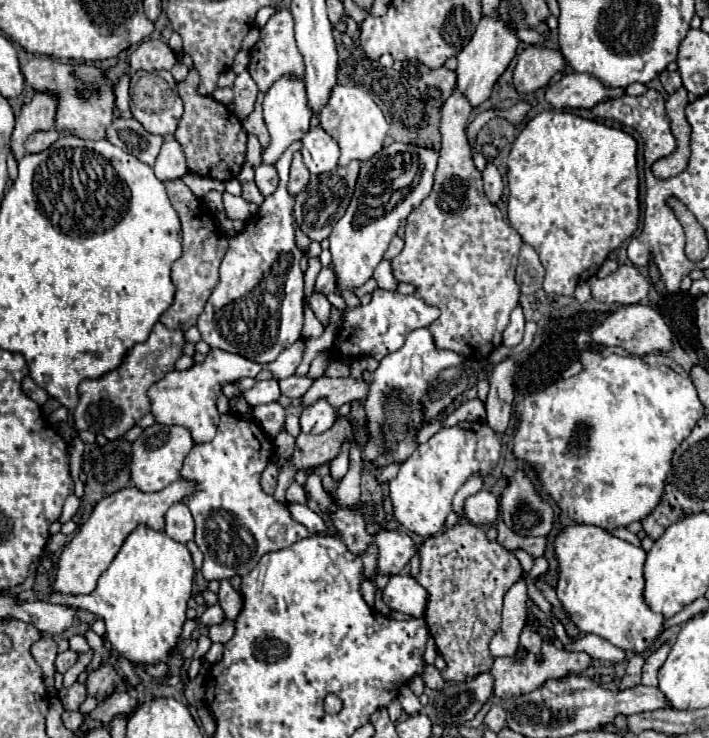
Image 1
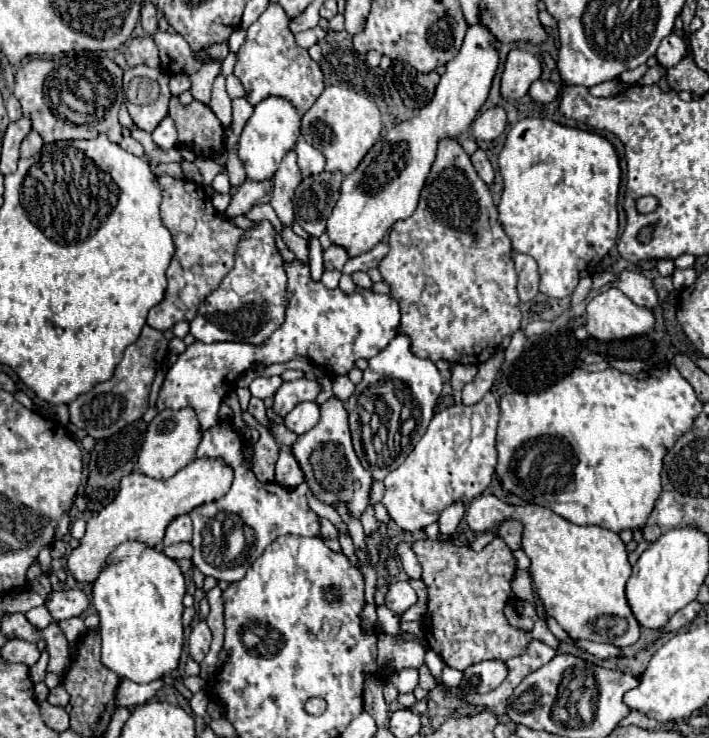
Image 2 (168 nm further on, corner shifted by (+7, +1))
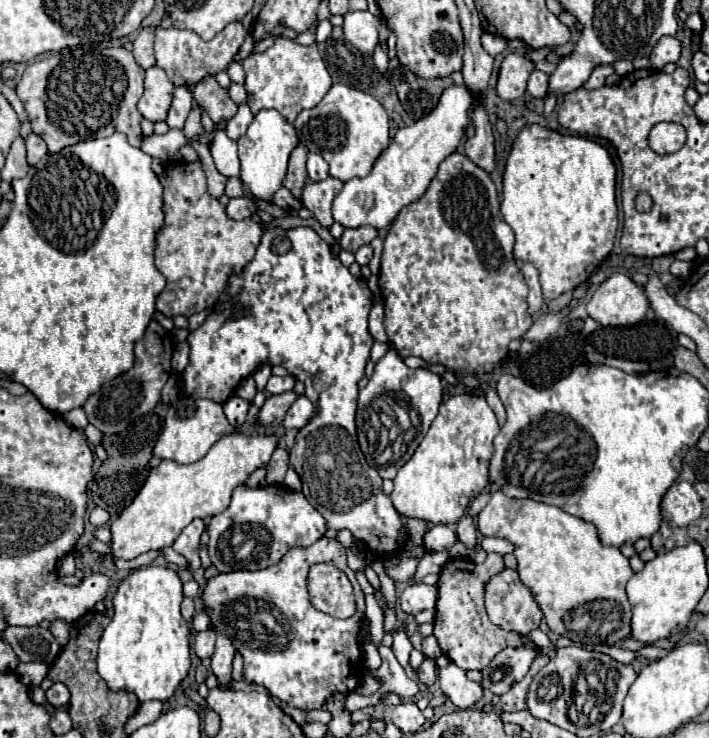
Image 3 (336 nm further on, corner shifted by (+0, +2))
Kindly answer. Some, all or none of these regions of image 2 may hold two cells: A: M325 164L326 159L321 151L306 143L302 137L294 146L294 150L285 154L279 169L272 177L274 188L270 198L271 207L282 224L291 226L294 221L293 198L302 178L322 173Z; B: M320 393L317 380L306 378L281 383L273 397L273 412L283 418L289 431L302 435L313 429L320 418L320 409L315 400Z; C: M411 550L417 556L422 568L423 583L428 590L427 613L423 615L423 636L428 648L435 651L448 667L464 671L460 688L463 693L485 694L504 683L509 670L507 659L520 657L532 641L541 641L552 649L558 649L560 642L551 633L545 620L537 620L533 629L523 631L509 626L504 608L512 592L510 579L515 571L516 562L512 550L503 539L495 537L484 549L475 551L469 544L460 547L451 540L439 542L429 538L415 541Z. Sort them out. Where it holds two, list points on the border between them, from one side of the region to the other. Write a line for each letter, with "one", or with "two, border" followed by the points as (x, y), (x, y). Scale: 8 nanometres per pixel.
A: two, border (294, 150), (297, 156), (298, 169), (303, 176)
B: two, border (314, 402), (312, 400), (299, 402), (283, 418)
C: two, border (506, 661), (501, 658), (481, 660), (471, 664), (464, 671)

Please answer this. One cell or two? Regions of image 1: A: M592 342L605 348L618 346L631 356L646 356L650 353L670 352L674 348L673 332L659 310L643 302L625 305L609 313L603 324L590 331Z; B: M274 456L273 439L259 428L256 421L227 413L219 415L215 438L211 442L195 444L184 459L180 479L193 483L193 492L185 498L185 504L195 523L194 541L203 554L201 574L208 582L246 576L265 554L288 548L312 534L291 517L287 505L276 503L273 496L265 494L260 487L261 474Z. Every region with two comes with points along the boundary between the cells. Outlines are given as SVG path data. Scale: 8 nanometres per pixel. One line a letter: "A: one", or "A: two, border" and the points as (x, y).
A: one
B: one

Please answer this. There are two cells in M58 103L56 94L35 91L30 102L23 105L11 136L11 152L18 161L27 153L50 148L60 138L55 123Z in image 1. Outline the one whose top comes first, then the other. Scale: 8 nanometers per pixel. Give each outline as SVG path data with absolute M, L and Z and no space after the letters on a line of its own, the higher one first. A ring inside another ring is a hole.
M35 91L30 102L23 105L11 136L11 152L18 161L27 154L23 144L28 136L34 132L56 129L58 103L56 94Z
M57 129L34 132L24 141L24 149L28 154L42 152L50 148L60 138L60 135Z

